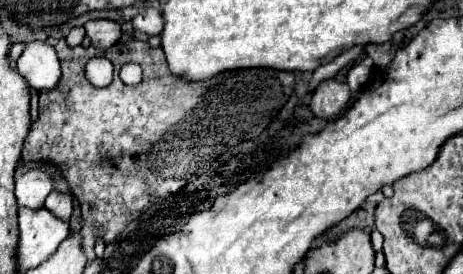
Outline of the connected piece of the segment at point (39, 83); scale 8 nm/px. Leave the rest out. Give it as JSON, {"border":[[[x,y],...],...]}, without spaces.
{"border":[[[32,41],[26,45],[24,53],[18,57],[16,67],[28,85],[36,91],[54,89],[62,77],[60,61],[56,51],[46,41]]]}

